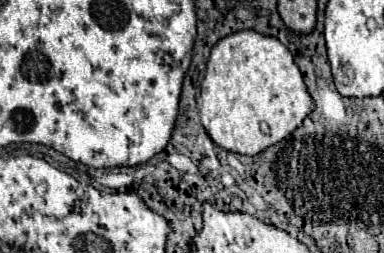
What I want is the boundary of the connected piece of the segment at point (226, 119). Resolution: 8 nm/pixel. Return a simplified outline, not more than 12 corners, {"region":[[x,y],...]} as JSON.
{"region":[[234,32],[212,46],[208,136],[258,154],[314,110],[290,50]]}

